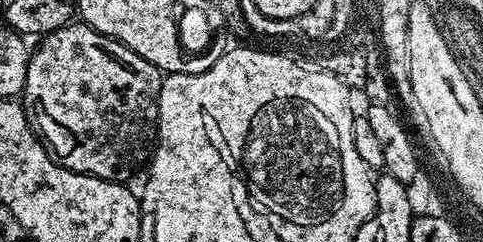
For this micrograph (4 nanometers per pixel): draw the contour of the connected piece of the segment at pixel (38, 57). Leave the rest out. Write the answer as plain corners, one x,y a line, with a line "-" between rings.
71,22
66,24
60,30
50,32
47,36
41,37
41,39
37,41
37,44
30,54
28,74
26,75
26,87
22,90
20,100
26,109
27,116
30,118
30,127
37,132
38,139
45,144
50,157
54,159
60,167
67,168
73,172
79,172
85,176
95,176
101,180
113,180
115,182
129,181
129,176
141,166
142,159
144,159
144,164
148,156
146,143
148,143
149,140
151,143
152,133
156,128
158,95
162,89
164,73
156,66
152,66
152,62
144,62
144,58
140,58
140,54
136,54
136,50
128,50
128,46
124,46
121,42
115,40
113,36
106,36
103,32
96,31
85,22

